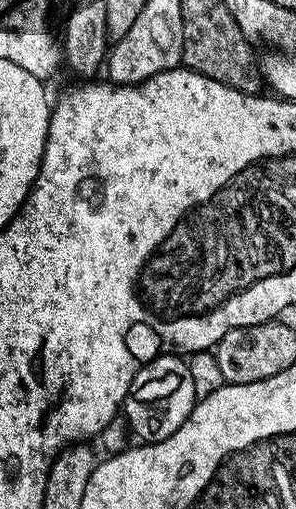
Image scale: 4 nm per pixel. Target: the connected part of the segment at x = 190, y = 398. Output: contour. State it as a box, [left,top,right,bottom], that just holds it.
[123,353,197,443]

